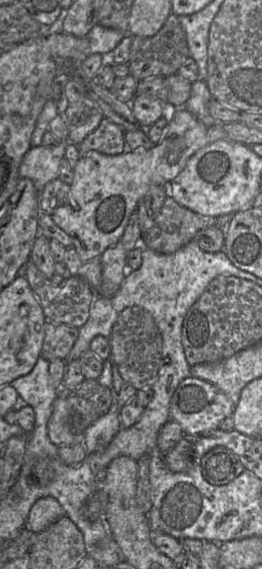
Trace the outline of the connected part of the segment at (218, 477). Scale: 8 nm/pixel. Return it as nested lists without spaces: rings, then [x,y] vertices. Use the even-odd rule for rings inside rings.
[[[225,447],[207,452],[200,463],[203,477],[213,485],[226,485],[243,473],[246,468],[240,459]]]

